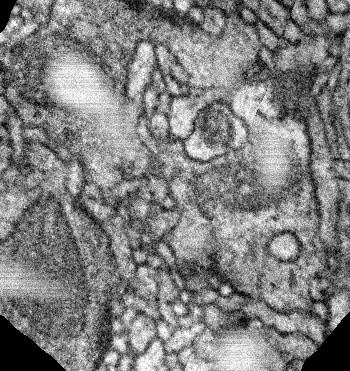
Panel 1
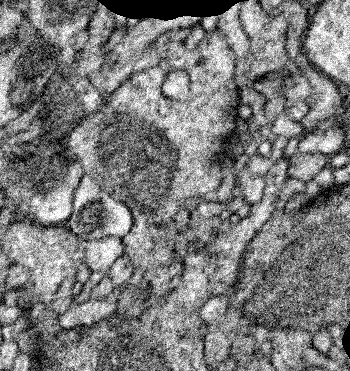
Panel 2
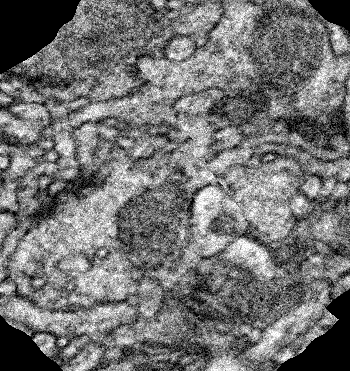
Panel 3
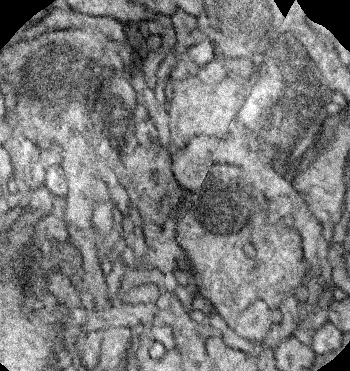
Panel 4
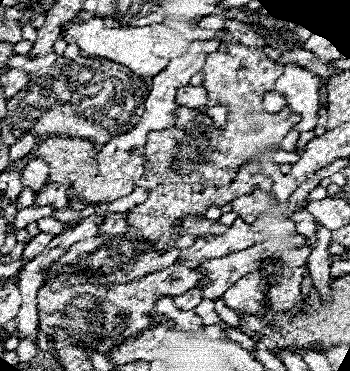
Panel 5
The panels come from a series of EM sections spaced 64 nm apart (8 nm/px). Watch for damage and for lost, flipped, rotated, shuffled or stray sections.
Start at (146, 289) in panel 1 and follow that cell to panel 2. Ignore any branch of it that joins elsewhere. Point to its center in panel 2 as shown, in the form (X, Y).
(252, 188)

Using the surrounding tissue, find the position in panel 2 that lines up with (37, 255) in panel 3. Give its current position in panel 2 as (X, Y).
(209, 66)

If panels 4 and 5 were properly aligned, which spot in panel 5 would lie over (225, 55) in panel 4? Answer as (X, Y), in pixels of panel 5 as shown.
(8, 159)

